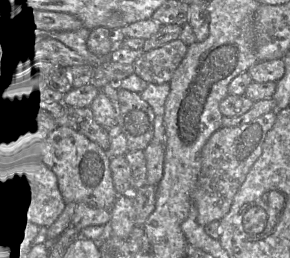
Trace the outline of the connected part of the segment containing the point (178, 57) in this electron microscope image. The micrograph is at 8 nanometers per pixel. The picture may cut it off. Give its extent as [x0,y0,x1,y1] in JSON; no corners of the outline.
[133,38,187,84]

